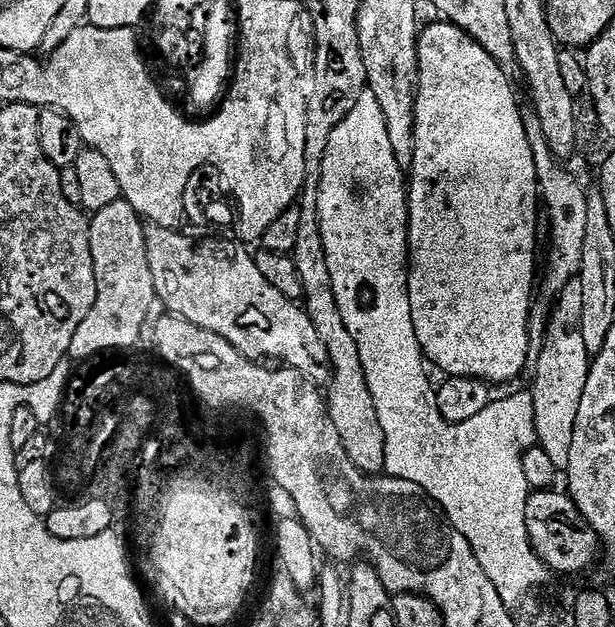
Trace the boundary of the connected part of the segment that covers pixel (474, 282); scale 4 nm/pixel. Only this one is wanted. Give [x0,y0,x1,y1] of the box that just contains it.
[407,22,539,386]

